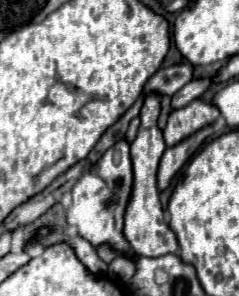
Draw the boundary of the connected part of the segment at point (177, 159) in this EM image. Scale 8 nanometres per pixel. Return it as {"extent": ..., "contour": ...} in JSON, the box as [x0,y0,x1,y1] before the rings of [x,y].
{"extent":[156,127,212,191],"contour":[[[204,127],[204,129],[196,131],[192,137],[184,139],[182,143],[178,143],[178,145],[174,145],[174,147],[170,147],[170,149],[164,151],[164,155],[160,159],[160,165],[158,165],[158,175],[156,175],[160,191],[164,191],[170,185],[172,177],[182,169],[182,165],[196,153],[196,149],[210,135],[212,135],[212,127]]]}

